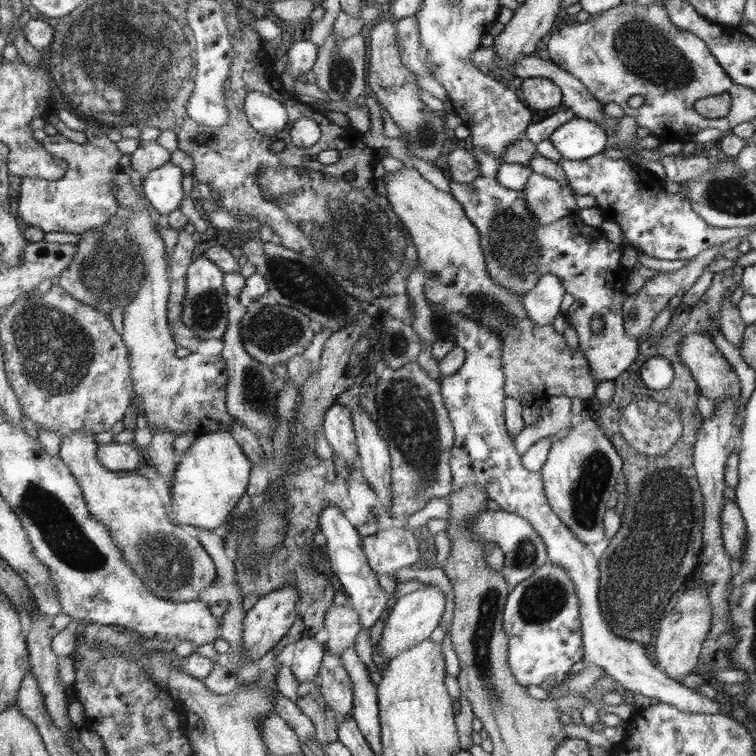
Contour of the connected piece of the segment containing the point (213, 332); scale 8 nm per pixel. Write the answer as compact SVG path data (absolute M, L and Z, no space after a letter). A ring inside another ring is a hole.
M199 256L192 261L186 275L186 292L182 303L181 321L191 328L192 332L201 341L222 339L228 324L228 304L226 304L226 291L222 288L224 271L206 256Z

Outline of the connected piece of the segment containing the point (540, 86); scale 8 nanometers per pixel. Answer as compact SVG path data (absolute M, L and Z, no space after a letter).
M528 78L520 84L523 100L533 111L542 114L548 108L564 104L562 90L548 78Z

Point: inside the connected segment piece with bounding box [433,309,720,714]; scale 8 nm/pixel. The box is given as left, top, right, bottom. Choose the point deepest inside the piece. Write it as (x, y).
(484, 454)

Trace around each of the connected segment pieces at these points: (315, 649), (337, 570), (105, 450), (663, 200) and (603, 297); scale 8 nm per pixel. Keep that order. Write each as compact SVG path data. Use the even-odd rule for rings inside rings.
M307 636L292 645L293 654L287 660L298 683L311 683L319 676L323 656L326 654L324 644L318 643L312 636Z
M326 505L318 517L319 529L326 537L326 546L324 551L330 560L330 568L333 576L338 578L342 590L347 595L349 605L354 610L354 615L358 615L362 628L374 627L380 620L390 596L380 586L377 574L372 571L368 565L364 549L362 549L363 538L358 533L357 527L354 527L344 513L336 505Z
M104 443L98 448L98 459L112 472L138 471L143 464L143 453L130 443Z
M600 153L584 160L570 160L561 157L557 163L566 173L567 182L569 182L574 195L593 196L598 201L596 208L603 212L604 219L619 223L628 244L652 258L660 258L660 260L692 259L715 244L723 244L732 238L746 237L754 229L753 227L718 228L710 226L692 208L692 202L688 198L667 192L662 186L664 180L640 167L632 158L616 160Z
M476 147L470 150L479 161L479 176L469 183L450 182L450 194L463 206L467 216L475 223L475 227L481 233L480 243L483 252L486 253L487 271L492 276L496 284L503 285L504 288L511 289L512 292L524 295L530 292L535 284L545 274L556 275L568 294L572 294L574 302L567 310L569 324L578 333L578 348L586 353L587 360L590 361L591 372L599 382L603 380L615 381L633 362L640 358L638 338L628 337L624 330L622 305L625 301L624 293L630 270L622 264L623 248L620 244L610 242L604 238L604 234L598 227L588 226L576 218L578 213L570 213L556 222L541 225L529 211L527 202L524 200L524 192L514 192L504 188L498 179L499 166L502 163L498 157L492 153ZM594 314L598 314L604 320L602 332L592 332L590 319Z

